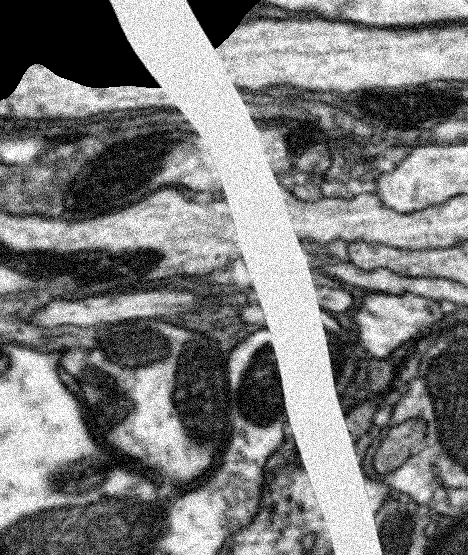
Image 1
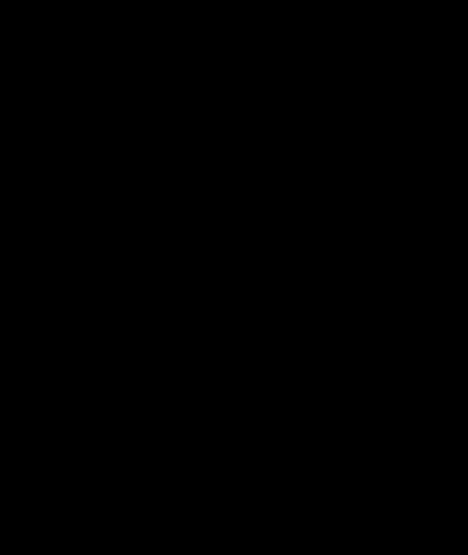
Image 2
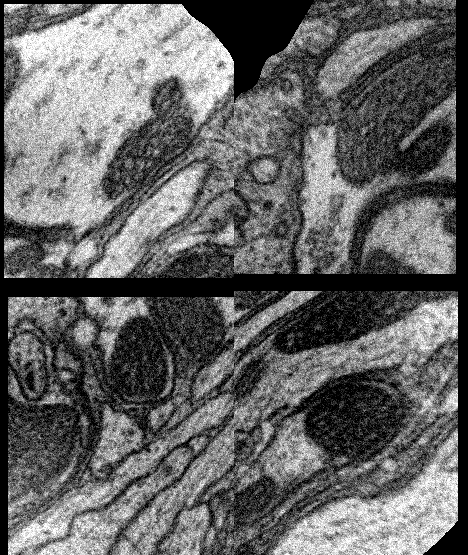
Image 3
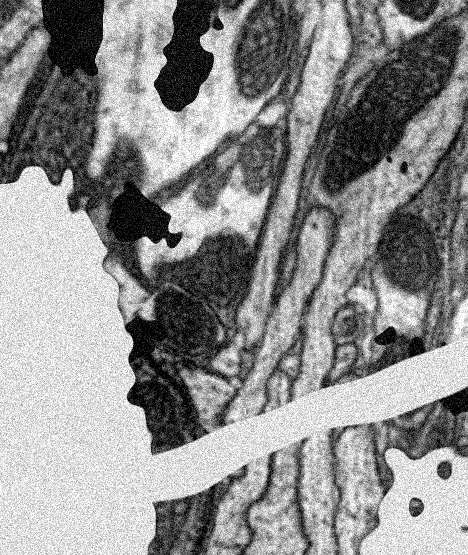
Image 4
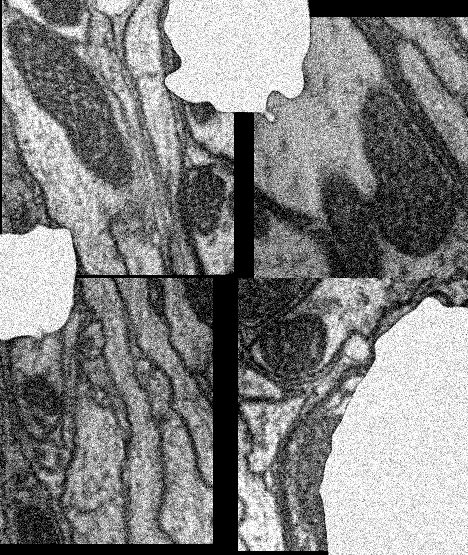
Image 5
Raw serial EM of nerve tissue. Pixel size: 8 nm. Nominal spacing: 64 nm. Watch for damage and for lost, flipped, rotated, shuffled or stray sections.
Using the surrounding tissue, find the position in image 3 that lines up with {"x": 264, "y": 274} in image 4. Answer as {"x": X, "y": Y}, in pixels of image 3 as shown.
{"x": 222, "y": 369}

